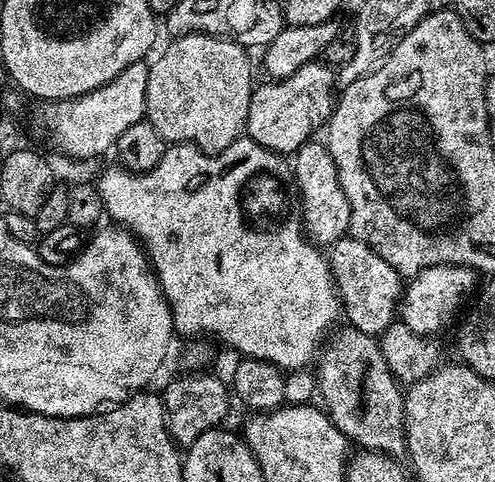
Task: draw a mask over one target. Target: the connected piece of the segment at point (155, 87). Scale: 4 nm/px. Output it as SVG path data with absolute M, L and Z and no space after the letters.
M196 34L193 36L181 36L170 41L172 44L149 64L149 82L145 86L145 119L151 123L153 130L161 134L161 138L167 141L168 145L191 144L194 148L200 148L202 152L220 152L225 150L232 142L240 139L244 135L247 126L247 115L249 114L249 98L253 81L251 81L251 64L247 61L248 53L232 40L221 36L209 36L206 34Z

